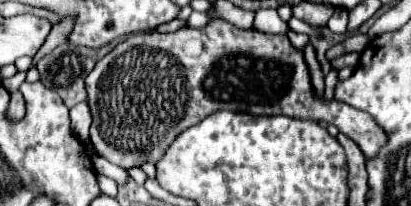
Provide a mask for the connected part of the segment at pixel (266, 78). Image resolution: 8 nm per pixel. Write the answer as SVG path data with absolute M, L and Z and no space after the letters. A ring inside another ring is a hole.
M210 19L202 29L182 27L174 33L164 35L154 31L130 35L96 63L96 69L92 69L92 73L88 75L86 89L88 105L92 111L90 141L100 157L122 169L140 167L146 161L156 163L184 129L200 123L206 115L220 109L244 111L266 117L286 115L294 119L332 123L340 129L340 133L356 141L366 159L376 157L378 149L382 149L388 139L388 135L376 125L376 121L368 113L350 109L346 103L340 101L326 103L324 99L314 97L310 73L304 63L302 51L292 47L286 35L270 35L256 29L244 31L224 19Z

